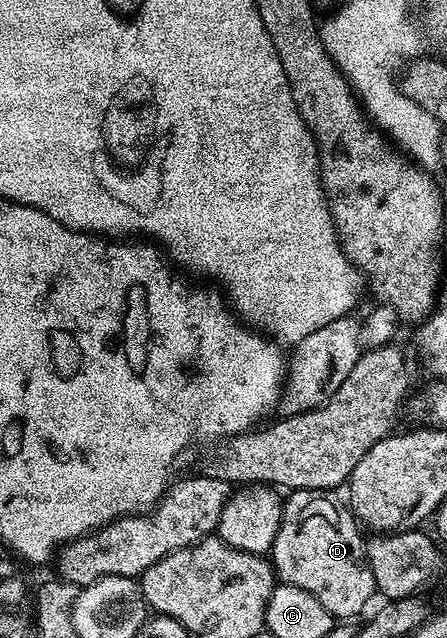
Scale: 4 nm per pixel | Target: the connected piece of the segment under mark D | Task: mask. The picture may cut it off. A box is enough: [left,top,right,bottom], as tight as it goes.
[272,489,376,619]

